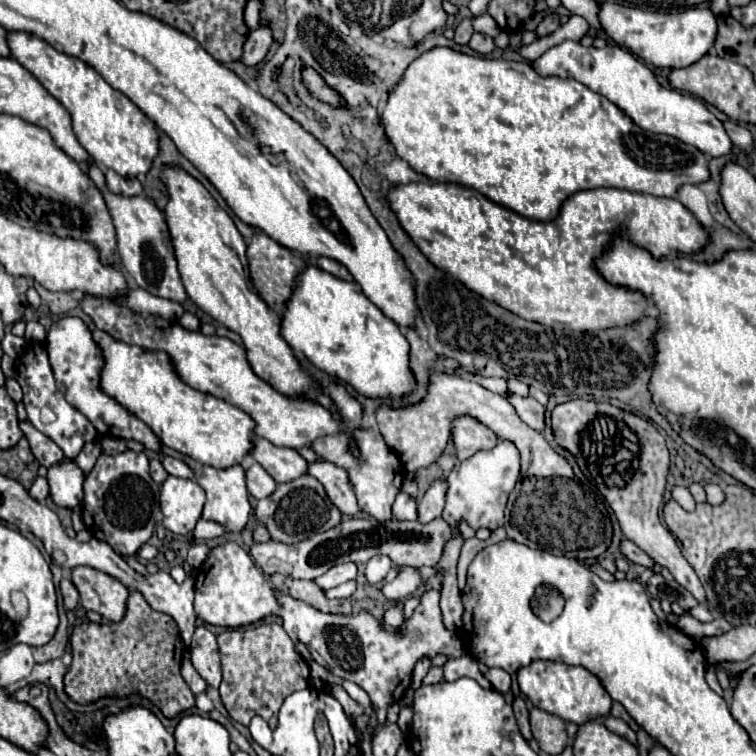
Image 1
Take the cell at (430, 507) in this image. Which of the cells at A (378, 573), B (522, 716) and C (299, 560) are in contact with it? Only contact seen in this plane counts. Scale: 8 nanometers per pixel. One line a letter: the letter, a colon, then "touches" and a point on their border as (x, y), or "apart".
A: apart
B: apart
C: touches (429, 520)

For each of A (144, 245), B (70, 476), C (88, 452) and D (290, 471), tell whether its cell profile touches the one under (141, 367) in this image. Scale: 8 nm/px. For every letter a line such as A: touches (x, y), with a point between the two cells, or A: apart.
A: apart
B: apart
C: apart
D: touches (251, 446)

